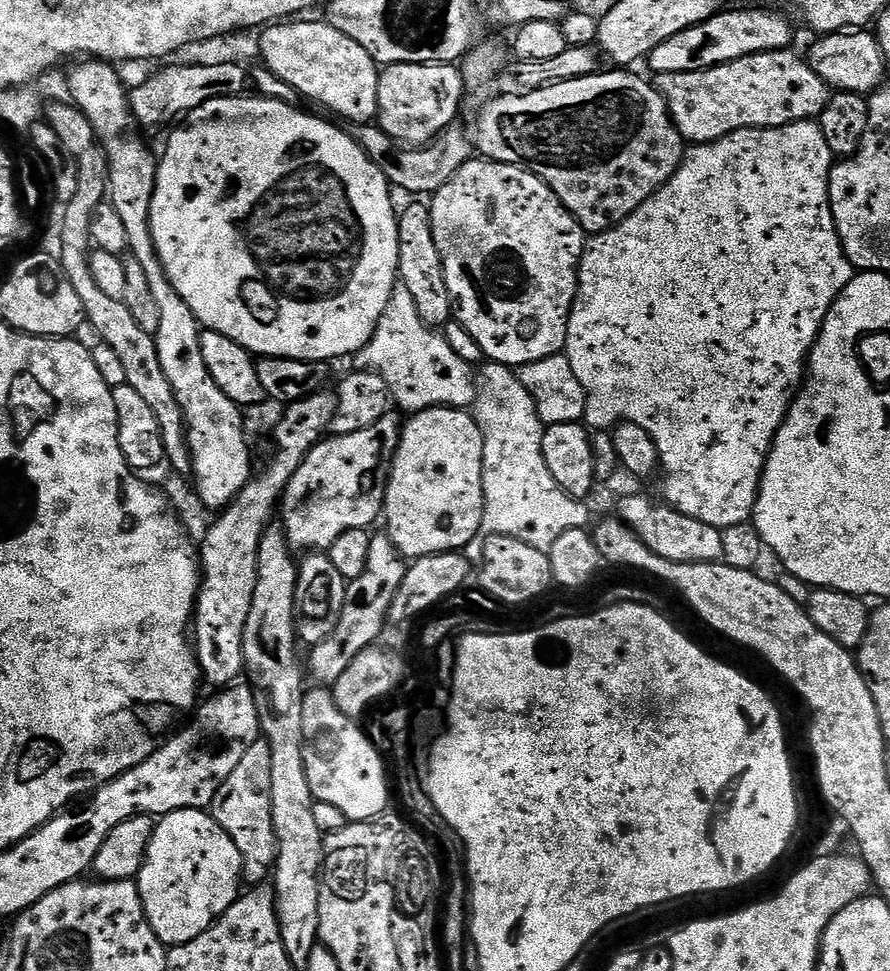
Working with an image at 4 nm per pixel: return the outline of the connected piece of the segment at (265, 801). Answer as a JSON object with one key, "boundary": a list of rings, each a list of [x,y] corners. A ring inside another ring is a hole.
{"boundary":[[[257,738],[250,750],[242,754],[238,766],[234,766],[234,771],[230,773],[230,778],[222,782],[210,805],[210,815],[218,822],[218,826],[222,826],[222,830],[226,830],[226,834],[230,834],[234,846],[238,846],[238,854],[244,863],[243,879],[252,886],[267,881],[276,867],[276,831],[274,814],[270,810],[273,767],[268,741]]]}

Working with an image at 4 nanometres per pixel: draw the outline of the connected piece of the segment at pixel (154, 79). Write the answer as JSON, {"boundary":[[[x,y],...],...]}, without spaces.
{"boundary":[[[242,63],[222,66],[172,64],[155,71],[145,85],[131,89],[132,114],[141,129],[160,128],[175,116],[183,117],[211,100],[231,96],[265,96],[268,100],[281,100],[299,105],[302,97],[294,86],[282,82],[263,63]]]}

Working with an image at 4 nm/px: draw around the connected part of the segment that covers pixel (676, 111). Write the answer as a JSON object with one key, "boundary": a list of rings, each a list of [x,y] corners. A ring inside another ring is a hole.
{"boundary":[[[792,50],[759,52],[746,58],[738,58],[729,64],[719,64],[701,72],[659,74],[654,87],[664,95],[668,113],[689,145],[709,144],[734,130],[743,128],[781,128],[794,122],[816,120],[826,106],[830,89],[814,74],[803,55],[795,56]]]}

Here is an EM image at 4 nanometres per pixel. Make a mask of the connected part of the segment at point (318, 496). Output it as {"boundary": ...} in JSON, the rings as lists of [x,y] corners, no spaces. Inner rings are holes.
{"boundary":[[[389,414],[383,416],[378,422],[374,422],[374,426],[370,426],[366,430],[358,430],[354,434],[346,434],[345,436],[329,435],[327,438],[316,444],[314,450],[306,456],[306,462],[302,462],[302,466],[298,466],[298,474],[294,474],[294,478],[290,478],[290,482],[286,486],[282,497],[282,523],[284,532],[288,536],[288,543],[292,545],[293,549],[300,550],[327,550],[333,542],[337,541],[342,534],[346,534],[346,530],[358,530],[359,528],[371,529],[372,523],[375,520],[381,519],[384,511],[384,499],[386,498],[386,490],[388,489],[388,475],[392,469],[392,459],[398,450],[398,442],[400,441],[400,430],[402,427],[401,421],[394,418],[395,415]]]}

